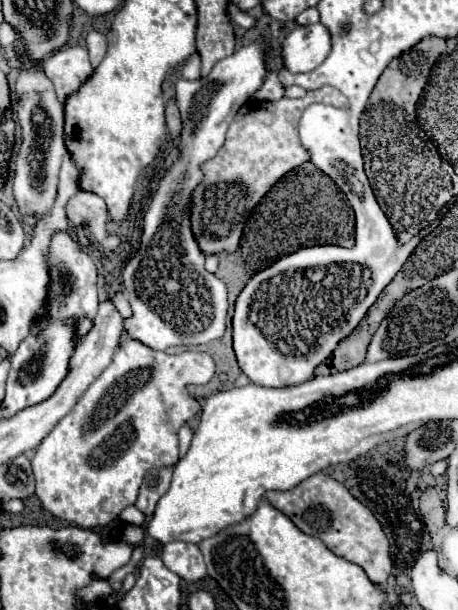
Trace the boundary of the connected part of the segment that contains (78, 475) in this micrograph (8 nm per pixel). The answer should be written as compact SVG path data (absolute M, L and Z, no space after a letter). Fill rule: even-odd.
M127 339L117 349L111 365L89 385L77 405L35 449L31 467L37 481L35 493L41 505L55 517L85 529L107 525L119 517L125 507L135 505L145 473L153 467L173 467L179 461L177 431L201 411L199 401L193 399L185 387L189 383L207 383L213 375L215 363L207 353L185 351L181 355L167 355L163 351L153 351L135 339Z

